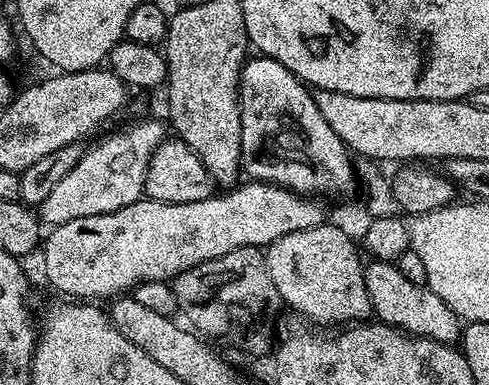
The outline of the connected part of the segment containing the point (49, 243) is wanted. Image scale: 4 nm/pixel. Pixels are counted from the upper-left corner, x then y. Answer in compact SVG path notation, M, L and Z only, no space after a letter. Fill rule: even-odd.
M249 180L222 192L225 192L222 196L214 194L199 202L178 204L142 198L131 206L123 206L123 210L111 210L111 214L91 214L87 218L75 218L71 222L50 227L39 252L39 257L45 263L45 276L49 279L50 286L58 288L62 297L80 298L85 302L96 301L96 296L116 298L143 282L172 281L183 270L191 270L231 250L264 249L287 234L311 230L327 220L325 208L321 205L324 203L280 188L278 184Z

